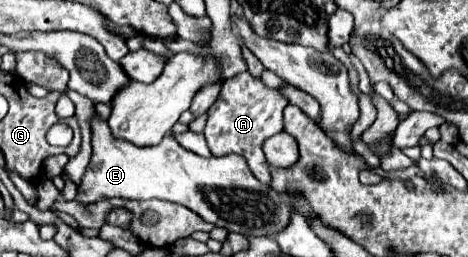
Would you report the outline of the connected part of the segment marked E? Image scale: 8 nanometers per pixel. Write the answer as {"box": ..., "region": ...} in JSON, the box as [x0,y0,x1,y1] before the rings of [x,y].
{"box":[76,121,290,237],"region":[[[92,121],[92,161],[78,187],[76,201],[94,203],[106,197],[164,199],[186,205],[206,221],[242,235],[276,237],[290,221],[290,197],[262,185],[238,155],[200,157],[186,151],[172,135],[154,147],[136,147],[110,135],[104,121]]]}

